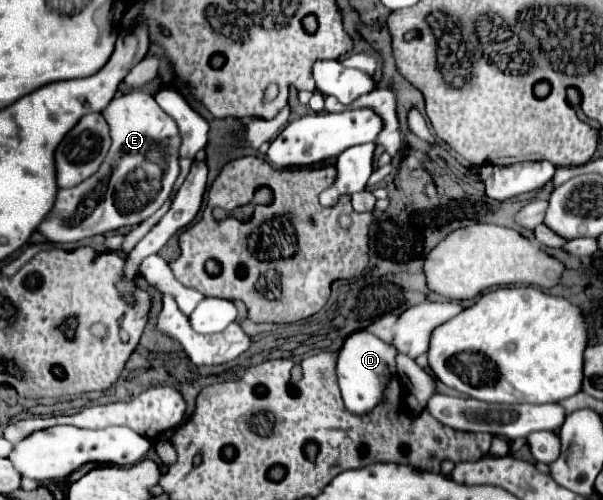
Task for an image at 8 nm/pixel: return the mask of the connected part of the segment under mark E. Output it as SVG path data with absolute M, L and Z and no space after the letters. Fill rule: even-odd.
M132 90L114 98L102 110L102 116L110 126L112 146L100 168L82 184L58 188L52 210L38 226L38 232L50 242L78 242L124 226L136 226L164 204L178 178L178 130L152 96ZM78 206L80 216L74 216Z

